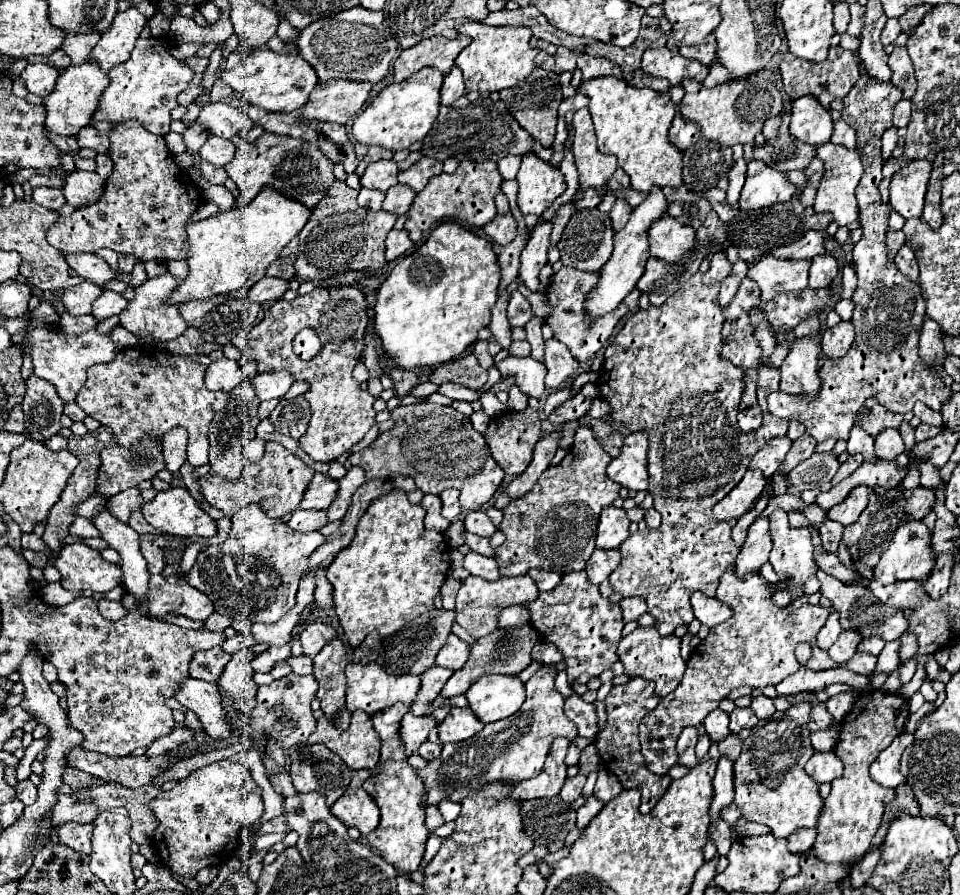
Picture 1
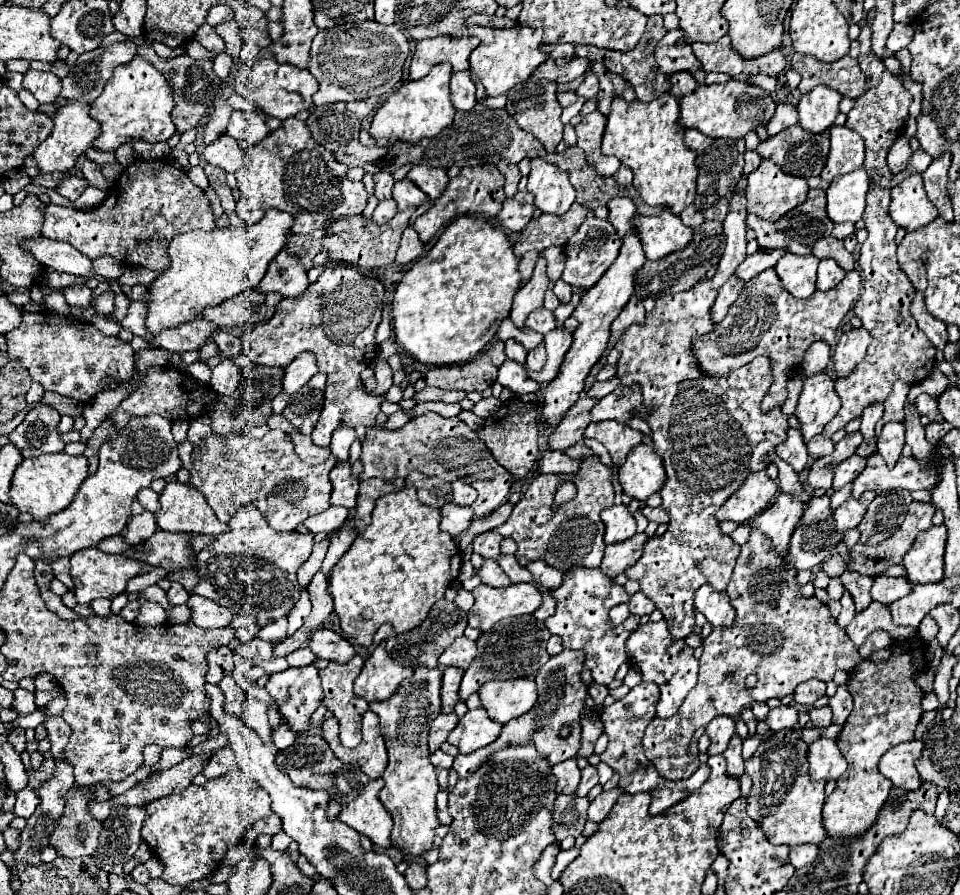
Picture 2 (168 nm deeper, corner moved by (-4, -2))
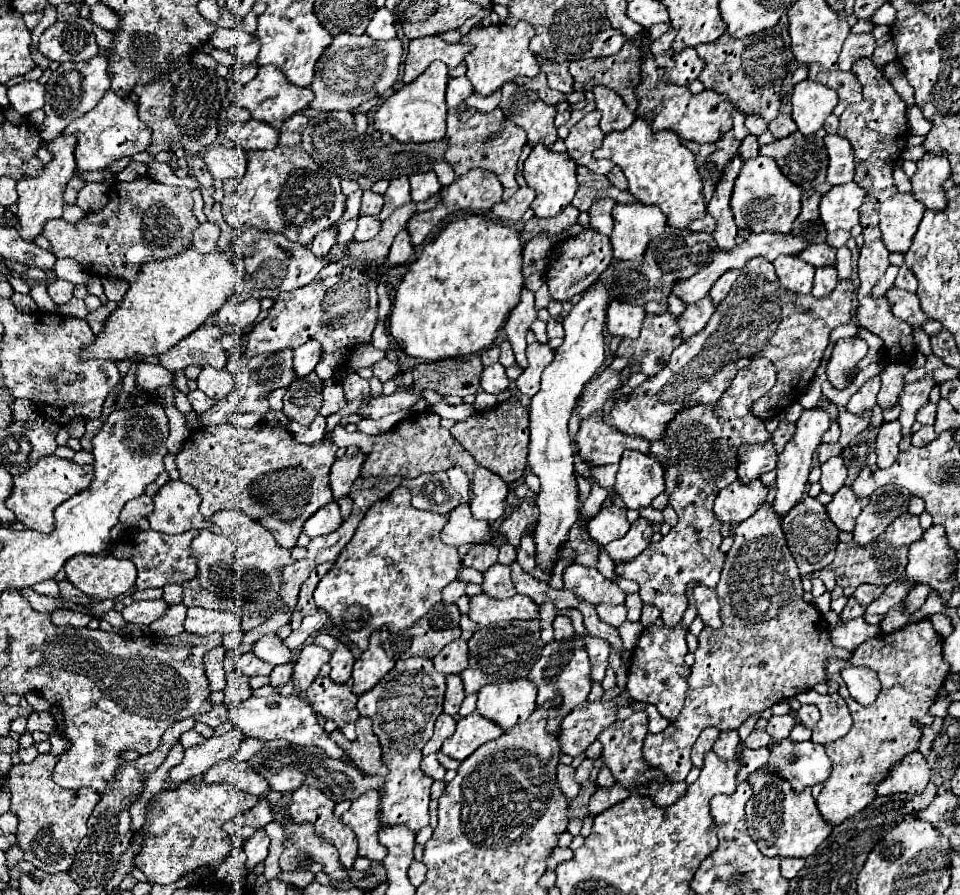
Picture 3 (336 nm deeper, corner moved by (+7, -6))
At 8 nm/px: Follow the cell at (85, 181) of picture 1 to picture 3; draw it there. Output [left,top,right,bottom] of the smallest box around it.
[63,204,85,224]

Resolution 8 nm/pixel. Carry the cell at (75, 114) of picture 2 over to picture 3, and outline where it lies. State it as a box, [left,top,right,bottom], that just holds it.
[17,134,77,240]

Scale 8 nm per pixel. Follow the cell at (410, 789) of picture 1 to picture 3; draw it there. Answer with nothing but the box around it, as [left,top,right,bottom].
[357,658,445,832]

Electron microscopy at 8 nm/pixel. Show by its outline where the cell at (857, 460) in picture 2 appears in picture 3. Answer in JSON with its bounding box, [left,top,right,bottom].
[821,456,847,494]

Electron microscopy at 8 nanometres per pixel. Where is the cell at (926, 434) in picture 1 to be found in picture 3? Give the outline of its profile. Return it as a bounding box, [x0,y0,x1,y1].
[911,426,937,446]

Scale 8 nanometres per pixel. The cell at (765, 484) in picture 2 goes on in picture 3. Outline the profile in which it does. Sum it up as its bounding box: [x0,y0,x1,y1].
[713,480,767,524]

